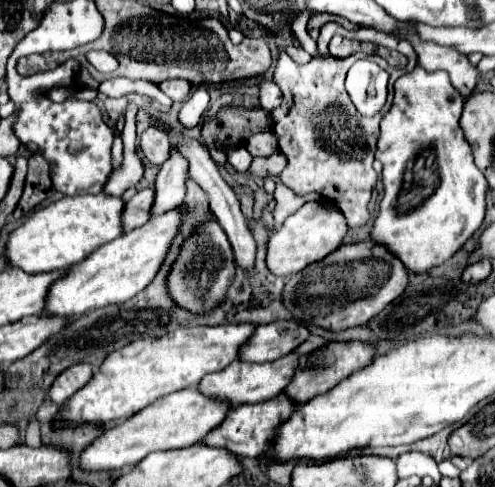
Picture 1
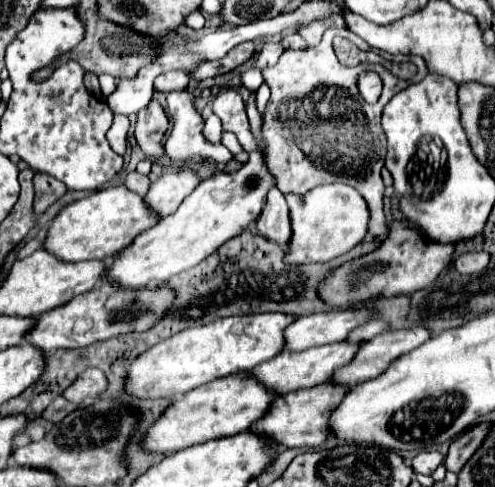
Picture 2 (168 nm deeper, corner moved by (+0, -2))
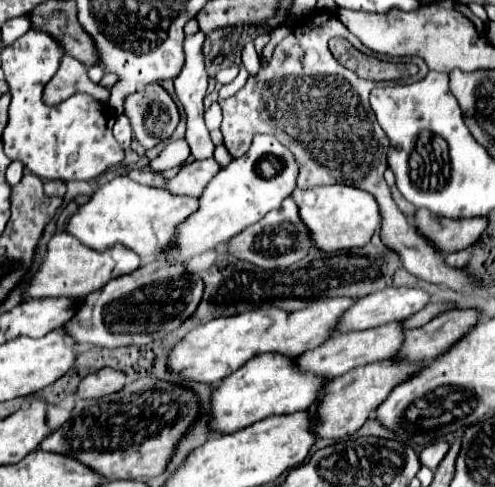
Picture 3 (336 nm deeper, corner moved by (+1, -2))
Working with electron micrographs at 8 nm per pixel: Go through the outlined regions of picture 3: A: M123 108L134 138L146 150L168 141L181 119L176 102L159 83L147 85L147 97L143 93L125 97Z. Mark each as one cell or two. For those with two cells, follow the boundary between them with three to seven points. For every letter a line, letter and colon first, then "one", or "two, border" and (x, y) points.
A: one

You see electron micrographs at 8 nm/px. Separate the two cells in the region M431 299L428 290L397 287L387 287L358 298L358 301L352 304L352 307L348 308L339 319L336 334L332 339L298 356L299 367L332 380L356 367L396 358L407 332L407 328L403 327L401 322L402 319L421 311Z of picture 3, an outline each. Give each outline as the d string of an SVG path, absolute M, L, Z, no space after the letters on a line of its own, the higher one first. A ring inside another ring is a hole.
M387 287L381 291L375 291L375 293L358 298L358 301L352 304L347 312L344 312L337 324L336 333L362 331L395 321L402 321L402 319L415 315L417 311L421 311L425 305L430 303L431 299L430 291L419 288Z
M395 321L379 327L372 327L372 329L336 333L332 339L328 339L323 345L299 355L298 365L303 370L315 372L316 375L332 380L356 369L356 367L375 363L375 361L396 358L403 346L406 332L407 328L403 327L403 323Z

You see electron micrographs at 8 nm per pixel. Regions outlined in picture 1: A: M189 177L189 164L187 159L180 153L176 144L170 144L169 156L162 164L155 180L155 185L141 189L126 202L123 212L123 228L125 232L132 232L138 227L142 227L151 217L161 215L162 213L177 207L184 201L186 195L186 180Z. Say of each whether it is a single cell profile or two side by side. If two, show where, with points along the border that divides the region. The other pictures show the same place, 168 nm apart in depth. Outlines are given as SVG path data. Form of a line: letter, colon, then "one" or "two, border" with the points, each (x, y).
A: two, border (154, 186), (154, 203), (151, 207), (151, 216)

